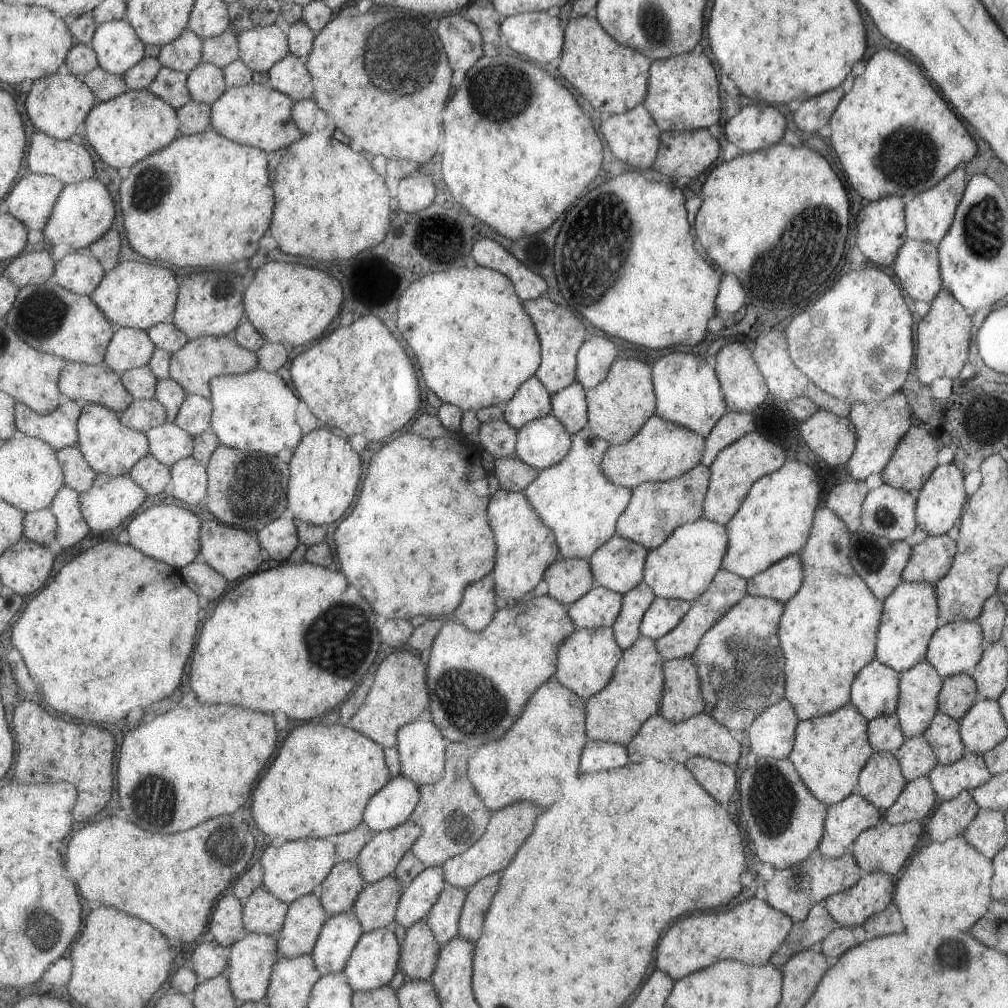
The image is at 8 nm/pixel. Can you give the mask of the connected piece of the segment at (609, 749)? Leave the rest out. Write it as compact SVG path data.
M588 740L583 749L583 766L581 772L599 772L623 766L629 762L626 747L605 742Z

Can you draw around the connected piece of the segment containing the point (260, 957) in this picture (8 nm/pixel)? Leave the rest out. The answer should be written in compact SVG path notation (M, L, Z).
M249 933L242 941L232 946L227 974L238 1002L265 1001L274 976L274 966L281 957L277 936Z

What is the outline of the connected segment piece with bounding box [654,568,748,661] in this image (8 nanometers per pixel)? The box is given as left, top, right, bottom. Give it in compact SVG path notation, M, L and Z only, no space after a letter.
M720 568L715 573L713 580L709 583L707 590L703 591L689 607L681 622L658 639L654 640L657 652L663 661L674 658L691 657L697 648L699 639L707 632L733 605L736 605L748 592L746 591L746 580L735 573Z

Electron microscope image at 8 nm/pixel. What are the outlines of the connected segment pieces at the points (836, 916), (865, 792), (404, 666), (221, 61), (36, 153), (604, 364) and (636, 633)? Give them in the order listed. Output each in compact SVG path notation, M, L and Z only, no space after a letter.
M866 873L852 887L824 898L822 904L831 918L841 927L862 926L872 914L881 912L892 902L893 880L885 873Z
M873 751L858 774L858 792L879 810L887 810L903 792L905 777L894 754Z
M399 650L383 660L373 676L373 683L359 710L348 725L384 747L397 747L399 731L403 726L419 720L419 716L431 708L428 664L423 664L421 656L411 650Z
M229 28L221 36L204 40L202 62L211 63L224 69L232 62L240 59L239 33Z
M43 131L31 137L27 164L31 172L58 178L66 185L92 179L97 172L85 146L70 139L56 139Z
M592 336L578 352L578 381L585 389L593 389L605 380L613 358L613 344L605 338Z
M643 581L622 595L622 608L611 626L621 650L629 649L641 636L642 618L653 598L653 591Z

